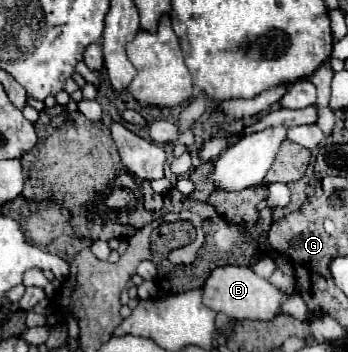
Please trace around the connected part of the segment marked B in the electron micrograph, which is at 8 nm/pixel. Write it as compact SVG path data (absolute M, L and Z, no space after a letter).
M242 266L216 268L204 284L206 306L236 320L264 320L264 322L272 320L282 312L282 304L290 296L292 294L276 288L266 278L260 278L250 268L242 268Z

